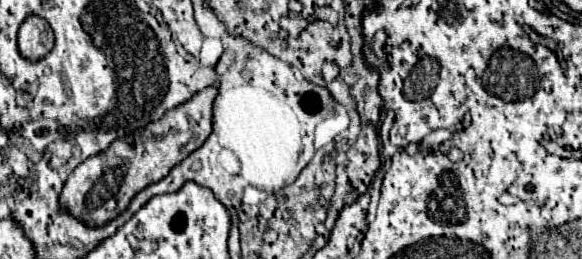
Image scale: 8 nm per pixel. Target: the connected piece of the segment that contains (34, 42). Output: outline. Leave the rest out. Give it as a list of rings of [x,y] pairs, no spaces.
[[[30,16],[18,30],[18,48],[22,58],[38,62],[54,48],[54,36],[50,26],[36,16]]]

